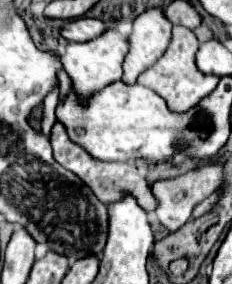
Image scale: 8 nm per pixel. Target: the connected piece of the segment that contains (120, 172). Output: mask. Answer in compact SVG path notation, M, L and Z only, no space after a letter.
M56 122L52 126L52 132L50 132L50 144L52 144L52 150L54 150L54 160L68 168L70 172L74 172L84 184L88 184L92 188L92 192L98 196L100 202L116 202L124 192L130 192L136 196L138 204L146 210L146 212L152 212L156 208L156 200L150 192L150 186L146 182L146 178L138 172L138 168L134 164L118 164L118 162L102 162L102 160L96 160L92 158L82 146L74 144L70 138L68 138L68 132L64 128L64 124Z

